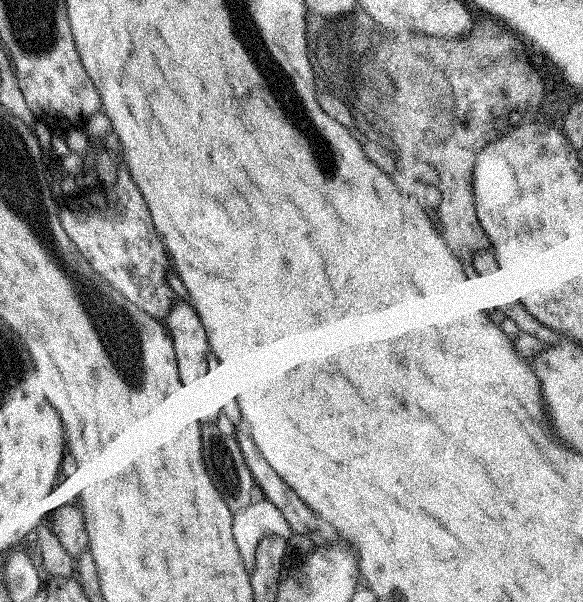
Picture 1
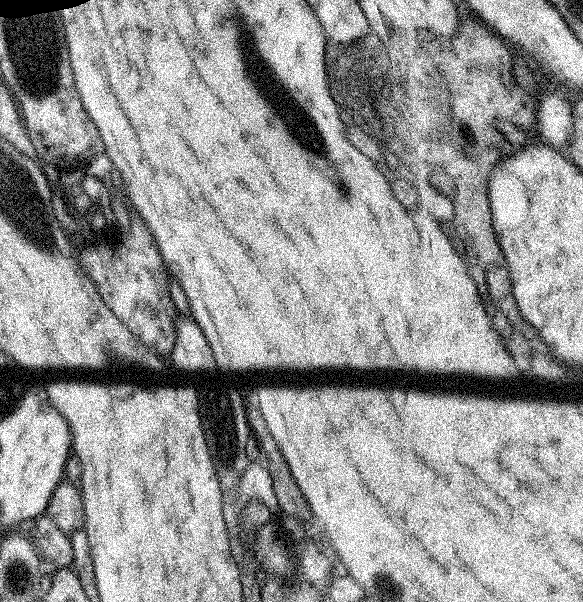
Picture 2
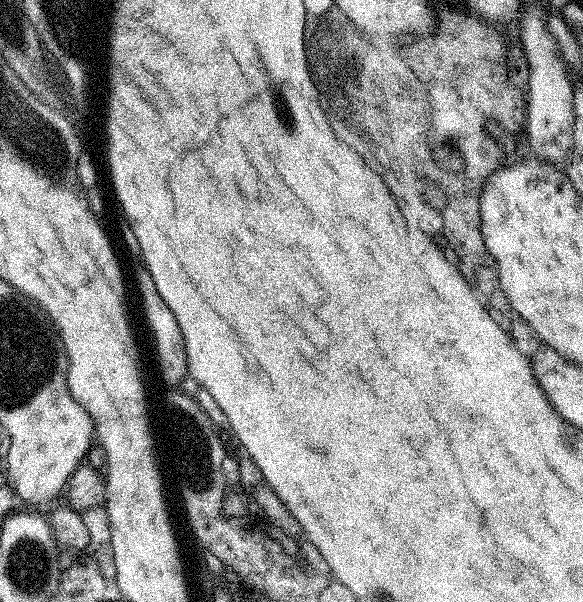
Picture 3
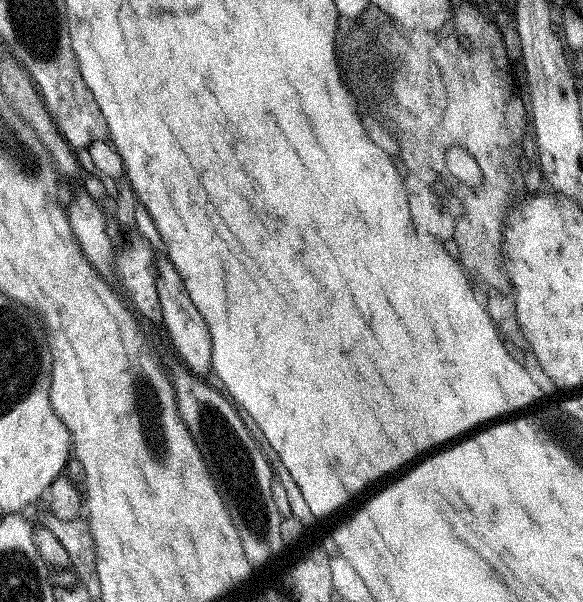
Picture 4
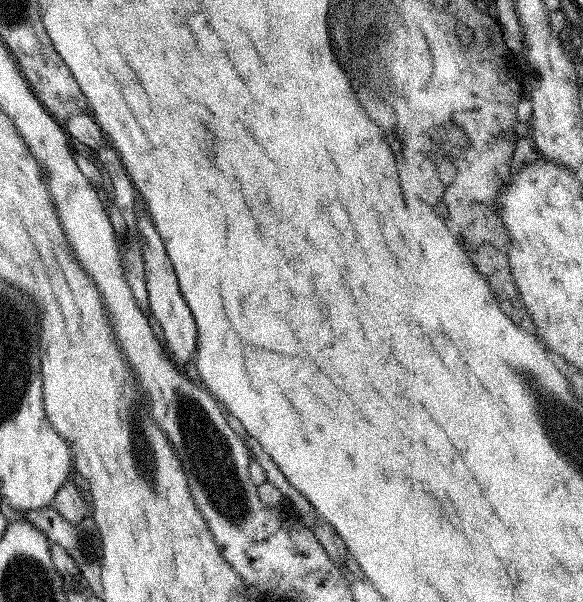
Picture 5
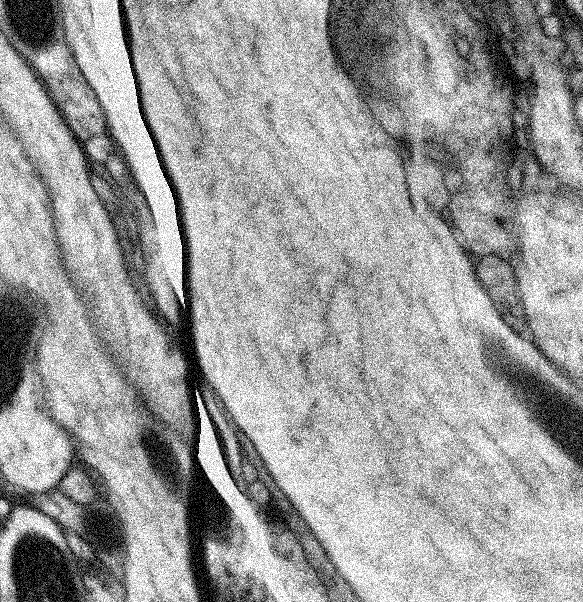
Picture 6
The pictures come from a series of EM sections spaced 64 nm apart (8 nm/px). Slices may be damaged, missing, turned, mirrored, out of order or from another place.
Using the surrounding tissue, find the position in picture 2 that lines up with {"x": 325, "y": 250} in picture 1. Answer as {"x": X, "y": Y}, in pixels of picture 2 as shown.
{"x": 336, "y": 293}

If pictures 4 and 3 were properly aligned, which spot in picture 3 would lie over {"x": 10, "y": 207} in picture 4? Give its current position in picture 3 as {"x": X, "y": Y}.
{"x": 17, "y": 191}

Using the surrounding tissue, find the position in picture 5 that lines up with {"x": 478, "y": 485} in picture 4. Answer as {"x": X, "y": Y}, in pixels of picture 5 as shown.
{"x": 481, "y": 488}

